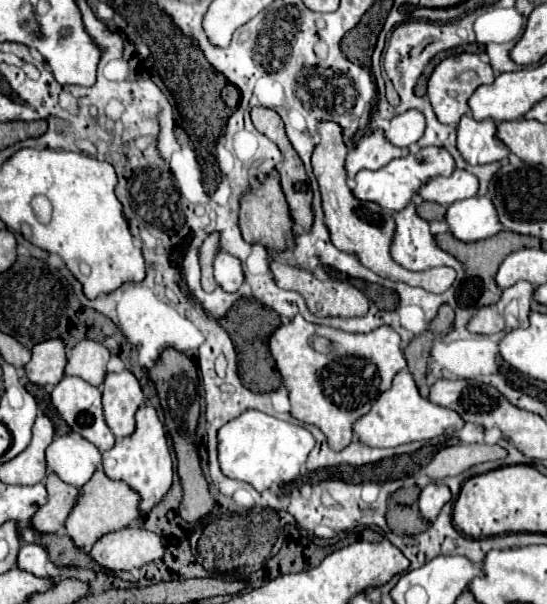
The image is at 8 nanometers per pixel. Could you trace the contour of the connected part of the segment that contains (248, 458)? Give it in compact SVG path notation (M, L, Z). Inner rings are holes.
M245 411L219 429L219 463L221 471L237 481L265 491L271 483L285 485L299 477L307 455L315 447L315 437L301 425L271 417L263 411Z

